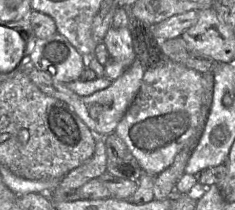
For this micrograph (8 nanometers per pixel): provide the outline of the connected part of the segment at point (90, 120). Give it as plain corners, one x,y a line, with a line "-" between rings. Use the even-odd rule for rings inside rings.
136,61
118,79
113,81
110,86
86,97
77,95
67,88
65,84
54,81
49,74
39,71
29,63
24,65
22,71
28,75
30,80
43,93
65,102
98,138
103,139
105,136
114,133
117,125
133,103
139,92
145,67

